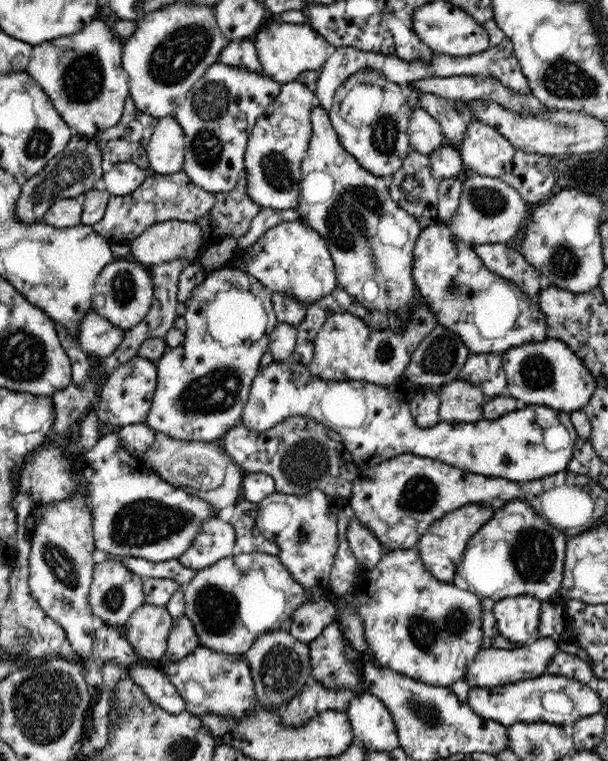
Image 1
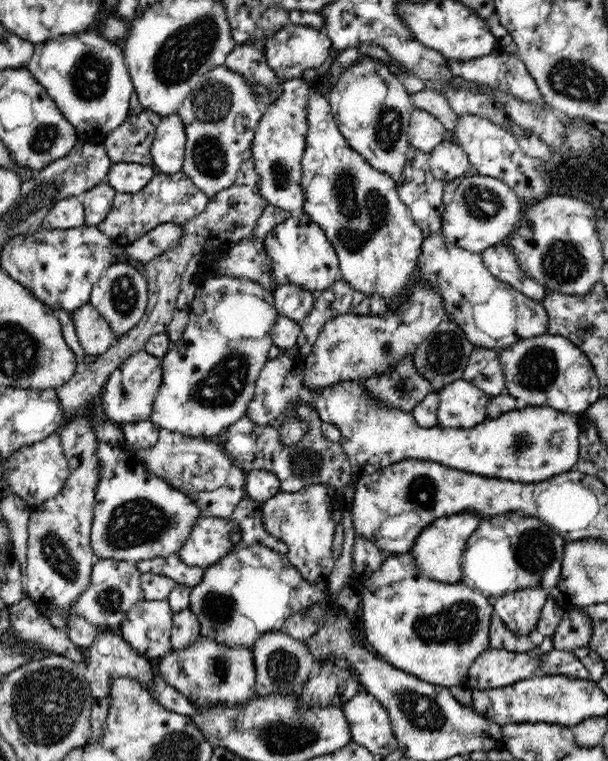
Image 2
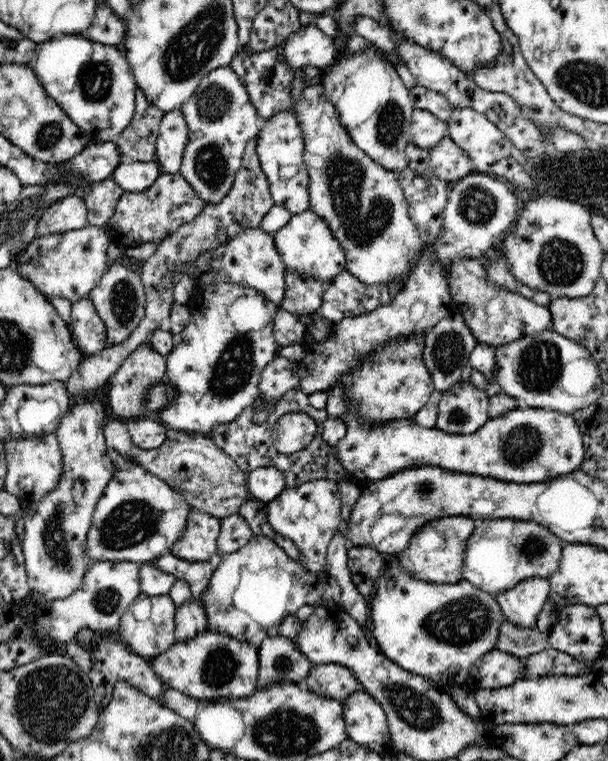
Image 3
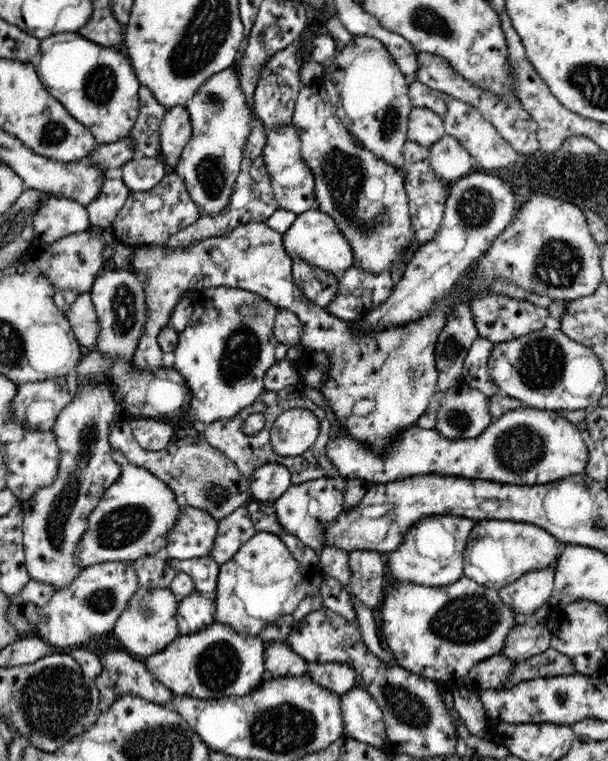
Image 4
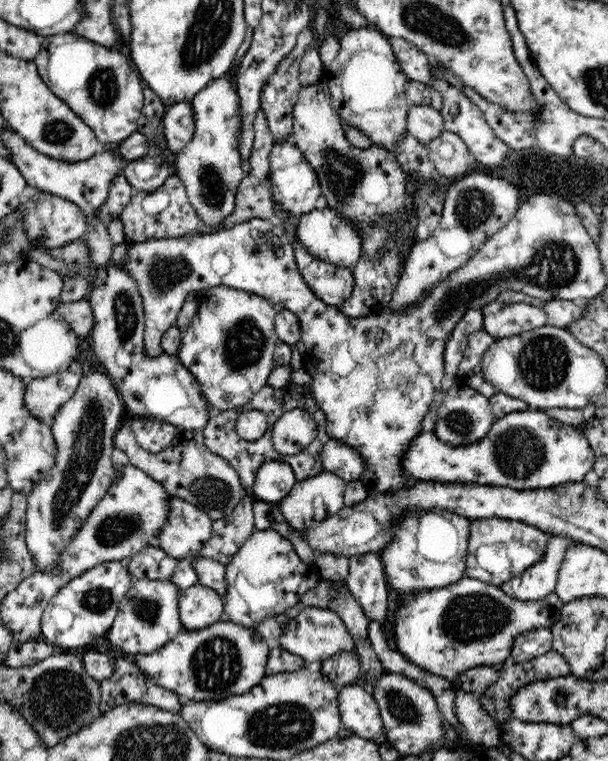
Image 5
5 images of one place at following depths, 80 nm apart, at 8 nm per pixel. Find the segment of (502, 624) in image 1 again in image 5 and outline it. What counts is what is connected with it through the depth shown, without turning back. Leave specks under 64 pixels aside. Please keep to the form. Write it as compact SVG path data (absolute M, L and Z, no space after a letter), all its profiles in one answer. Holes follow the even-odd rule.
M551 535L547 553L522 574L500 585L500 589L520 601L539 601L554 593L564 552L574 545L572 539Z

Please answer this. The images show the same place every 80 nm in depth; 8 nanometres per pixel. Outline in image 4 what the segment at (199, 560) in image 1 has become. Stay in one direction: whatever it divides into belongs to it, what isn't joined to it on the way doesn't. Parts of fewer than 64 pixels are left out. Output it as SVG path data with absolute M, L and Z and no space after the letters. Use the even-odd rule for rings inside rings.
M181 503L178 522L167 536L164 555L176 560L210 556L218 532L218 521L206 511Z

